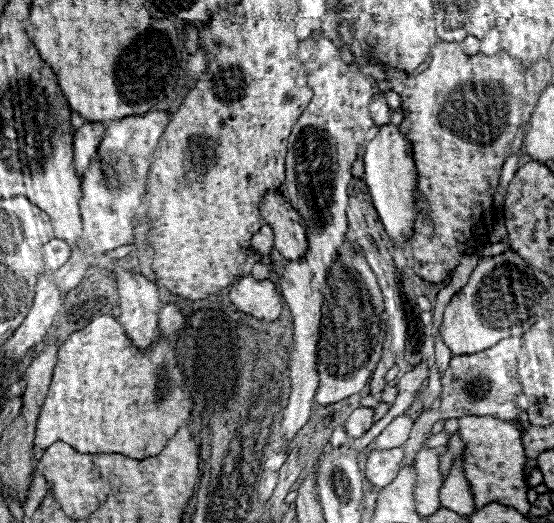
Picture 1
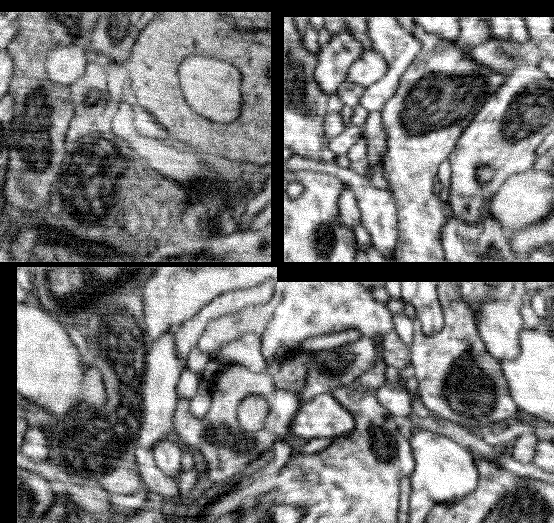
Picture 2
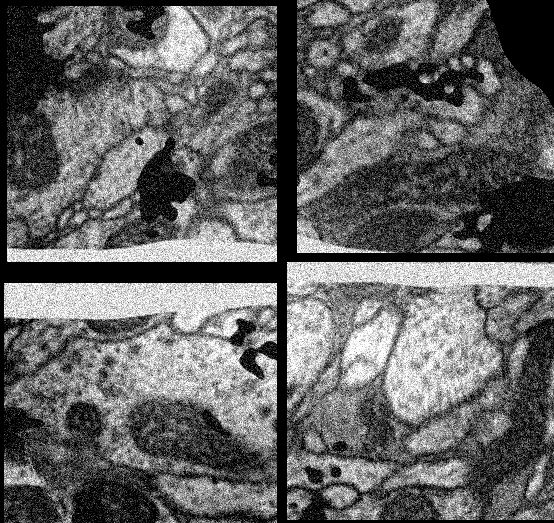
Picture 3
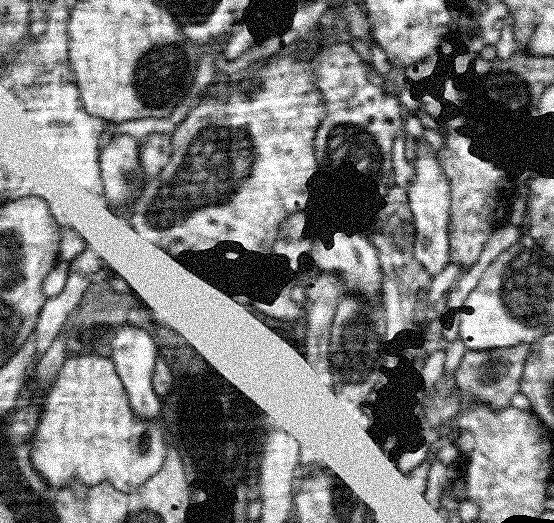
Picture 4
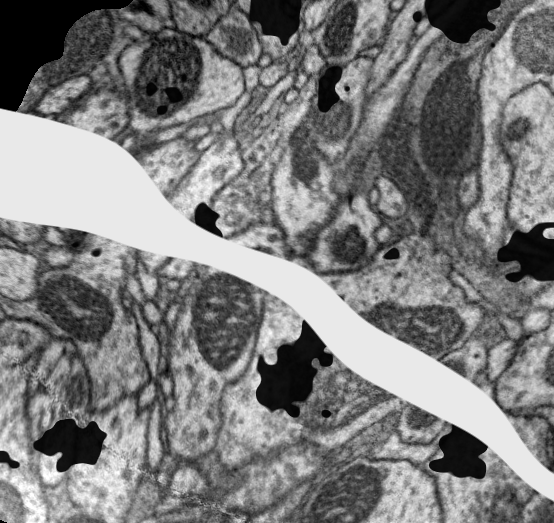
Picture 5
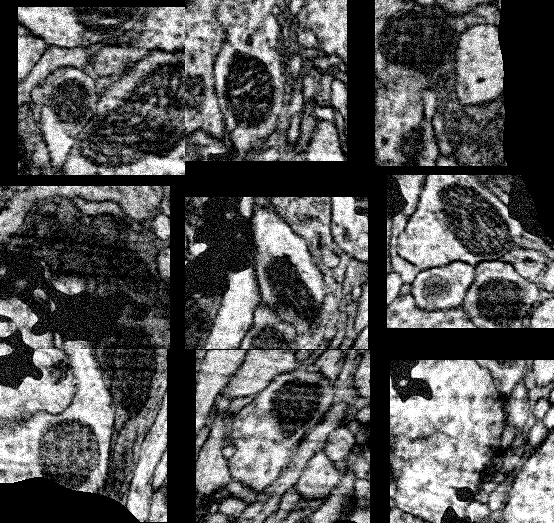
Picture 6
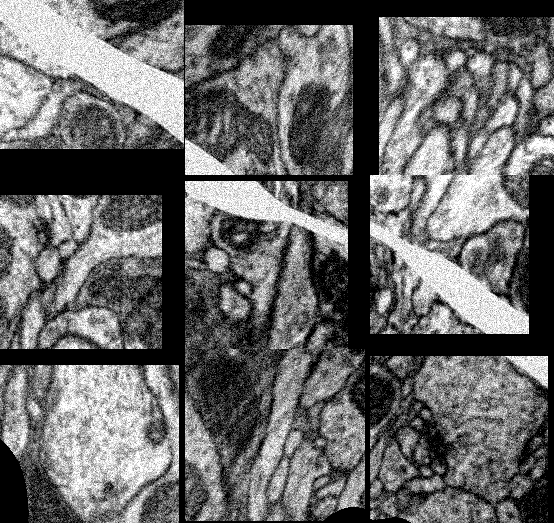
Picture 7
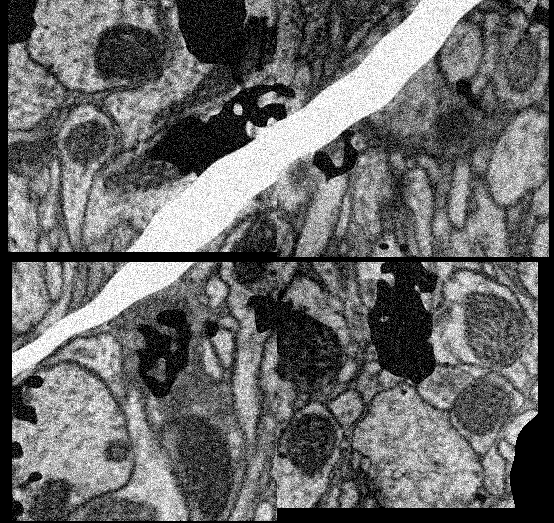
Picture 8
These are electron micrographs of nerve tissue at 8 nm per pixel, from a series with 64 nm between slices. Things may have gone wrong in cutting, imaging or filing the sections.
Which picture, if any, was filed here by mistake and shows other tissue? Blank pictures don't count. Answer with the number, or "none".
2

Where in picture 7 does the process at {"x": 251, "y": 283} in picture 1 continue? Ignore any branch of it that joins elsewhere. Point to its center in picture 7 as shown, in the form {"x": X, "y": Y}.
{"x": 237, "y": 306}

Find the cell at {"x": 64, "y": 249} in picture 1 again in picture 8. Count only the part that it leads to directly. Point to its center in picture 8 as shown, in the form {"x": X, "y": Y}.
{"x": 53, "y": 274}

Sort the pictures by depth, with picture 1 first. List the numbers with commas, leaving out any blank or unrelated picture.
1, 3, 4, 5, 6, 7, 8

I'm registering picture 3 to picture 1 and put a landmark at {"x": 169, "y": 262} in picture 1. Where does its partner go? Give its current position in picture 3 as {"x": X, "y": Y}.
{"x": 307, "y": 367}

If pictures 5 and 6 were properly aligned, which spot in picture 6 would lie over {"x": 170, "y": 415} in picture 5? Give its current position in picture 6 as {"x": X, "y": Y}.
{"x": 271, "y": 1}

